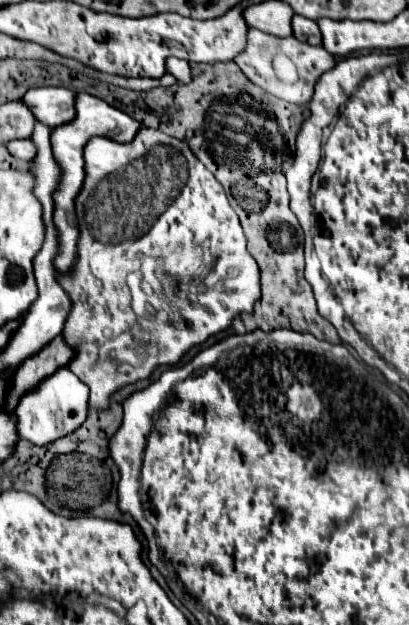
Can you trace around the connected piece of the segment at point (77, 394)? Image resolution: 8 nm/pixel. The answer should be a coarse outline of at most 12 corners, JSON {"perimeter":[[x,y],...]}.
{"perimeter":[[58,368],[18,406],[18,434],[38,446],[88,416],[88,388]]}

